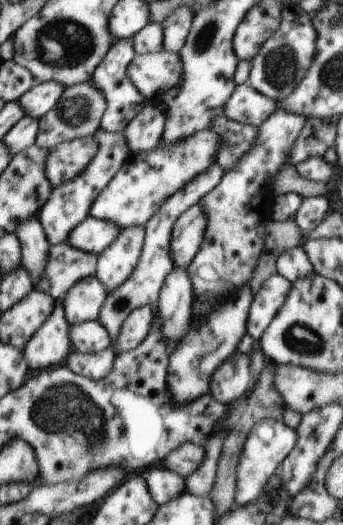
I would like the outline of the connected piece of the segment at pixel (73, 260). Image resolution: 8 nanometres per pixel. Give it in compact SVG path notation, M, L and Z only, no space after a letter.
M68 243L51 245L46 272L34 287L62 300L76 283L97 273L97 254L89 253Z

